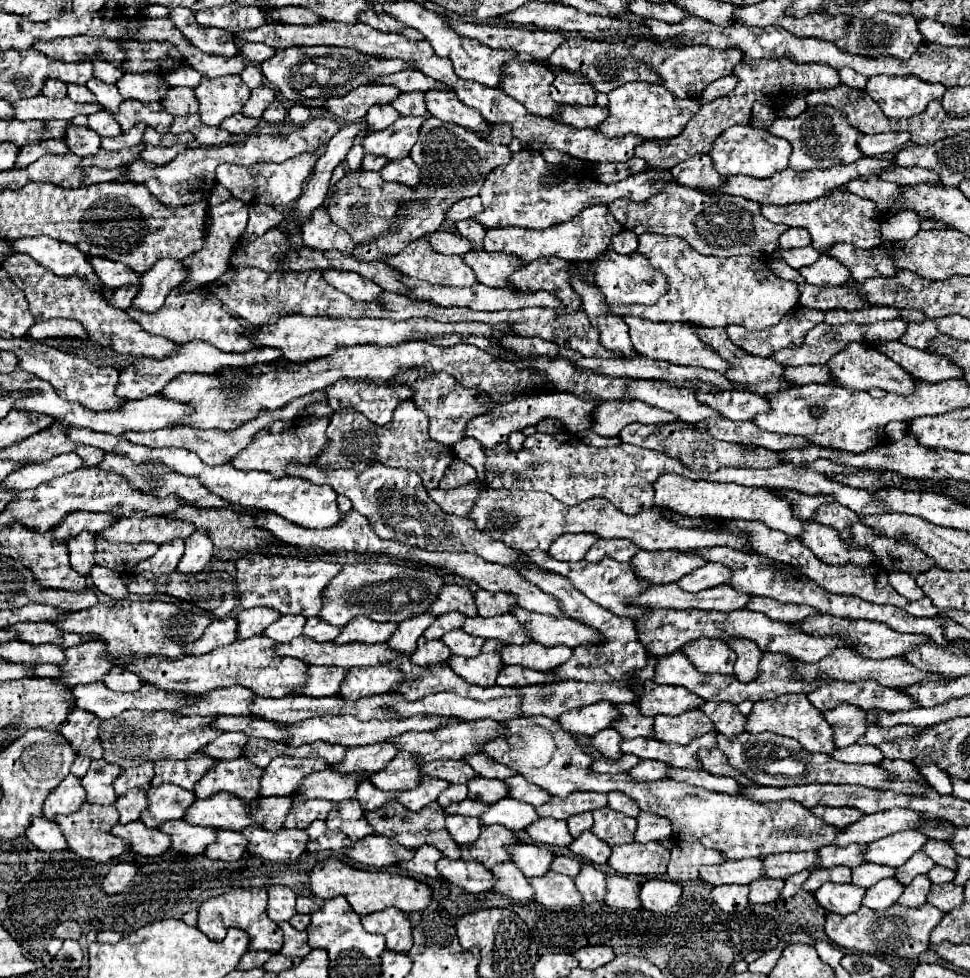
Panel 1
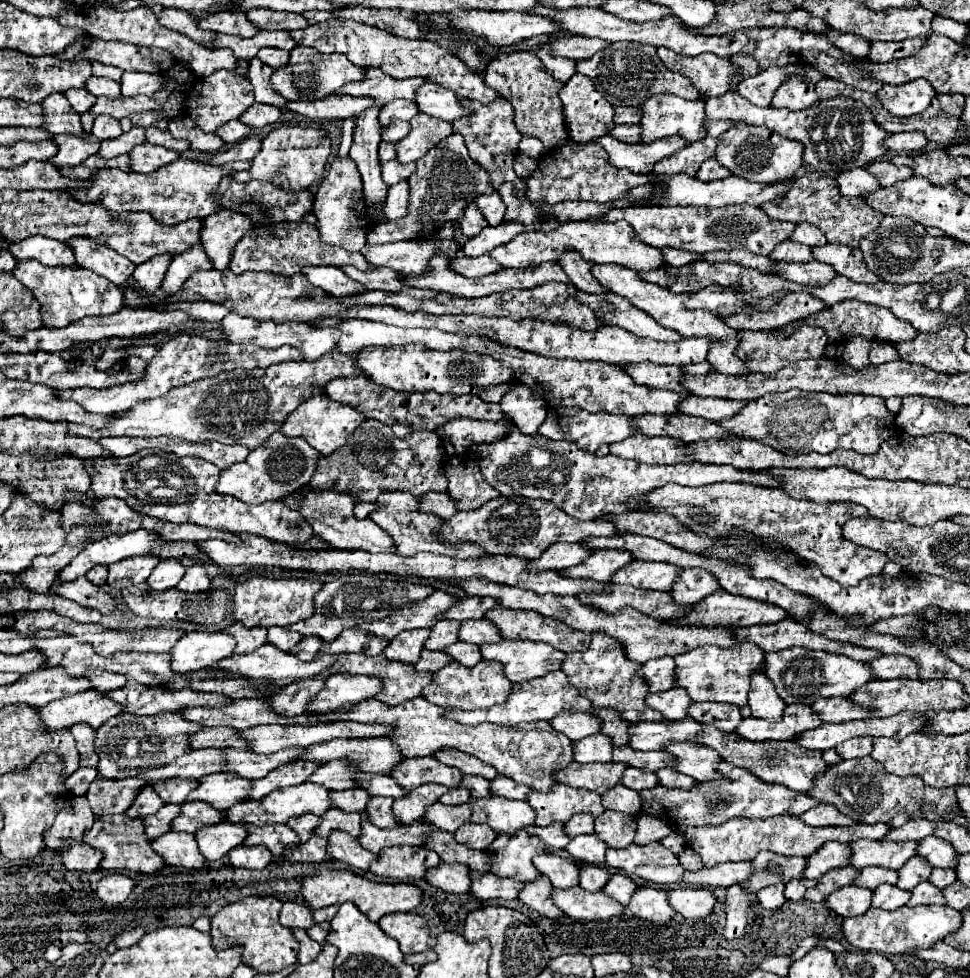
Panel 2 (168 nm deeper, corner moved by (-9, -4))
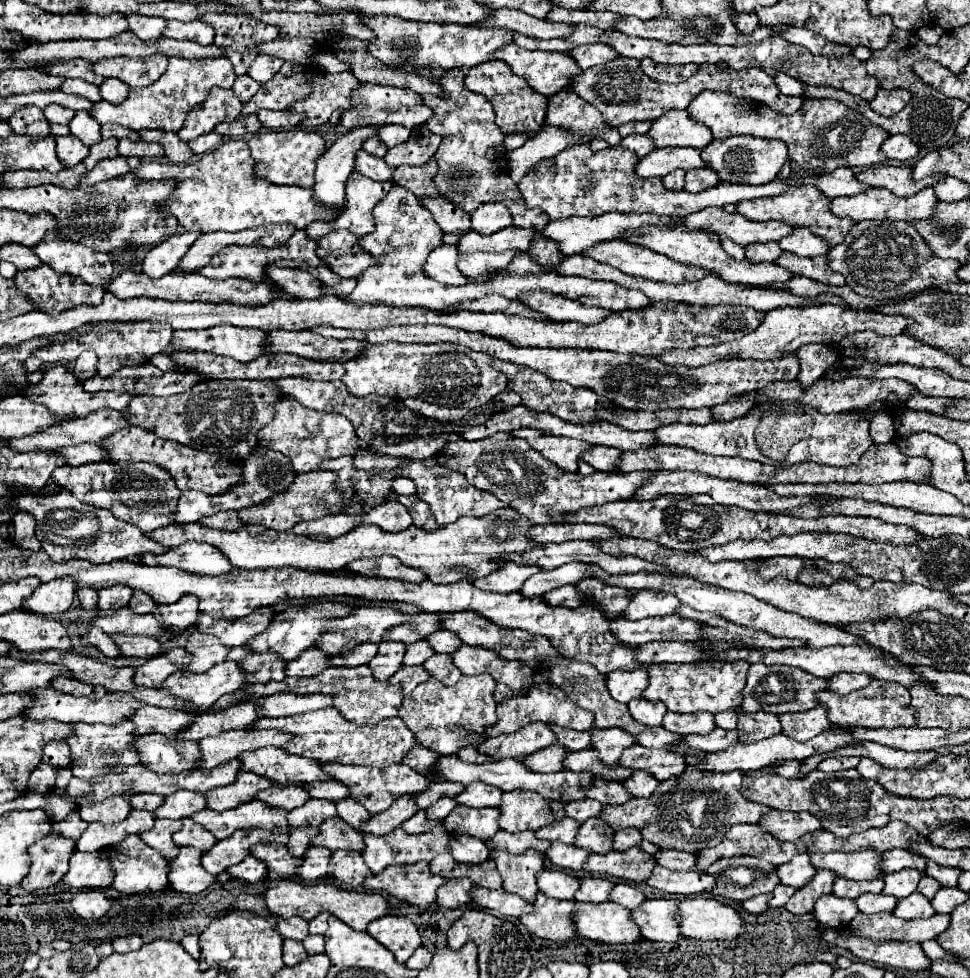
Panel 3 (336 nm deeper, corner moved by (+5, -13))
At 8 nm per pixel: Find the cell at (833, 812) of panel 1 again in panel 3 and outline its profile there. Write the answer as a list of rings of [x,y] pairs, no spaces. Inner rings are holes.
[[[770,811],[758,821],[762,831],[778,837],[780,841],[796,841],[806,833],[822,829],[820,821],[810,813],[792,813],[792,811]]]

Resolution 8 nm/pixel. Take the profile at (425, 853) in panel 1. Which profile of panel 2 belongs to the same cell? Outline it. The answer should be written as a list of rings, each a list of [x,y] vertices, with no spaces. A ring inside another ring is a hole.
[[[438,864],[438,868],[432,868],[430,872],[426,872],[426,882],[442,888],[446,892],[454,892],[454,894],[466,894],[470,890],[470,876],[468,876],[468,866],[464,864]]]

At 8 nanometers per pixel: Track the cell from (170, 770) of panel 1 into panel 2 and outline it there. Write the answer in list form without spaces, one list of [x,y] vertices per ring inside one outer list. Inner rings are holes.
[[[178,778],[178,780],[160,780],[160,784],[154,784],[154,790],[160,794],[164,802],[172,804],[182,804],[186,796],[198,788],[198,780],[188,780],[188,778]]]

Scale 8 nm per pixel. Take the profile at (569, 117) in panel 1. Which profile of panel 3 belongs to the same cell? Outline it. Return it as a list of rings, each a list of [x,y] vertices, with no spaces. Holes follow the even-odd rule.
[[[628,135],[628,137],[622,139],[620,145],[634,151],[638,157],[644,157],[644,155],[648,155],[648,153],[652,153],[656,149],[654,141],[648,135]]]

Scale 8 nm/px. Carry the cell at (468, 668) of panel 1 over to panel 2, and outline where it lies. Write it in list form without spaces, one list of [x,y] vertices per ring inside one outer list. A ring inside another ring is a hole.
[[[482,660],[474,668],[466,668],[458,662],[450,662],[442,670],[434,672],[434,680],[428,688],[424,688],[422,698],[442,708],[476,710],[476,708],[490,708],[496,704],[504,704],[510,694],[510,688],[512,688],[512,682],[506,680],[506,674],[502,672],[502,664],[494,660]]]

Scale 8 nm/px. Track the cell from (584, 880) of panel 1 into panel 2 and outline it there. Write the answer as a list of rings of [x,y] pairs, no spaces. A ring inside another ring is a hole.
[[[612,874],[610,880],[606,882],[606,886],[602,888],[606,892],[606,896],[614,898],[614,900],[620,900],[624,906],[628,906],[634,890],[638,886],[634,884],[634,880],[630,876],[624,876],[624,874]]]

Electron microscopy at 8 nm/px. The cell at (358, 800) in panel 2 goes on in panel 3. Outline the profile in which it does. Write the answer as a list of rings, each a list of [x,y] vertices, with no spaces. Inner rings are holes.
[[[308,799],[302,807],[288,813],[290,827],[318,827],[328,817],[336,817],[336,805],[324,799]]]

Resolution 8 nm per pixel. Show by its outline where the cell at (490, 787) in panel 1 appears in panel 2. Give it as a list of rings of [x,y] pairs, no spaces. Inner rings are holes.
[[[464,776],[460,786],[462,786],[462,788],[468,788],[470,794],[472,794],[472,798],[476,798],[476,800],[478,800],[478,798],[492,796],[492,792],[490,792],[490,782],[488,782],[486,778],[482,778],[482,776]]]

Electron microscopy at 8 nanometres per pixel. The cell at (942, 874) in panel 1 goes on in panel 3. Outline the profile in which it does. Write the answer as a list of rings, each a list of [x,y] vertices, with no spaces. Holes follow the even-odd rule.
[[[922,875],[920,877],[920,883],[918,883],[918,891],[924,895],[924,897],[928,897],[928,899],[934,899],[934,895],[936,895],[936,891],[940,889],[940,883],[938,881],[934,881],[932,877],[928,877],[928,875]]]

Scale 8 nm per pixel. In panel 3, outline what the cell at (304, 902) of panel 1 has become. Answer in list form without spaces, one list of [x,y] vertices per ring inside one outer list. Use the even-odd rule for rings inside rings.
[[[320,913],[318,917],[314,917],[310,921],[310,933],[316,933],[316,935],[324,935],[326,929],[328,929],[328,913]]]

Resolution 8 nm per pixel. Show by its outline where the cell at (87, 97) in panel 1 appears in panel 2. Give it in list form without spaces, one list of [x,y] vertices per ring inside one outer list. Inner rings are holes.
[[[72,88],[70,92],[64,92],[66,94],[66,98],[68,98],[68,102],[70,102],[70,106],[76,110],[76,112],[88,112],[92,106],[94,106],[94,102],[96,102],[96,96],[94,94],[90,94],[90,92],[86,92],[86,88]]]

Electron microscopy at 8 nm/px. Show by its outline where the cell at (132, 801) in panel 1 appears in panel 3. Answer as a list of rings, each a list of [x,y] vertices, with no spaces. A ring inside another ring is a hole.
[[[156,819],[154,827],[152,827],[150,831],[146,831],[146,833],[142,833],[140,839],[142,839],[146,845],[154,847],[156,851],[160,851],[160,853],[170,861],[170,859],[176,857],[176,853],[178,853],[178,847],[176,847],[174,841],[172,841],[172,833],[176,833],[176,829],[180,829],[180,821]]]

